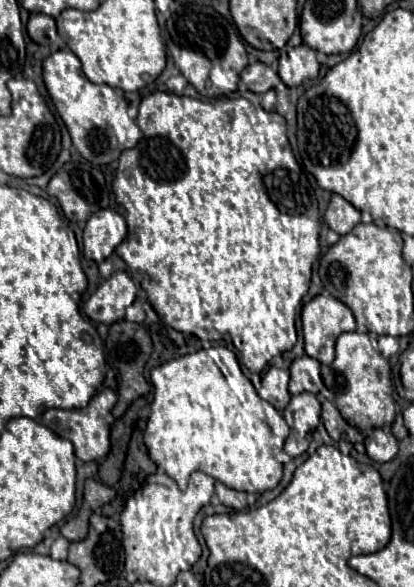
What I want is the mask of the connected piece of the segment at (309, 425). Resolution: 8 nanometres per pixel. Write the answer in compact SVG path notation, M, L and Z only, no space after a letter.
M299 393L291 397L289 405L283 411L283 417L291 429L285 441L287 455L297 457L307 451L313 439L313 431L321 421L319 413L321 413L321 403L313 393Z

